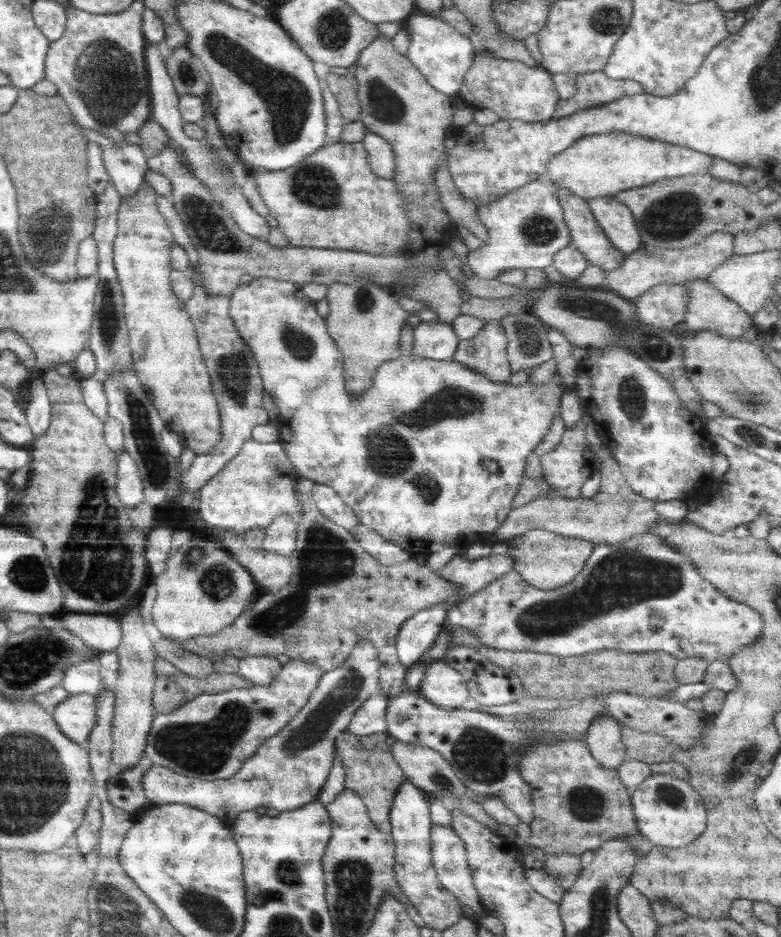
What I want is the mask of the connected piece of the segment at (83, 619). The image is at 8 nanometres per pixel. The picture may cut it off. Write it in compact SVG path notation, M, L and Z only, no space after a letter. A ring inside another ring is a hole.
M66 612L60 618L63 627L79 636L86 646L96 652L115 651L122 640L119 621L108 614L78 614Z

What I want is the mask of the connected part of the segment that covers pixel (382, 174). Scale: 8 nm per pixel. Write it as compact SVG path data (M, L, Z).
M367 131L361 143L366 151L367 161L372 172L384 180L394 179L396 163L388 141L373 132Z

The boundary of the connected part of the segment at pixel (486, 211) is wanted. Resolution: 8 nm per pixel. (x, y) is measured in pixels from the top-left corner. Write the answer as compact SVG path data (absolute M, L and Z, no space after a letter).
M534 180L496 200L478 205L477 213L487 228L488 240L467 255L466 266L474 275L492 280L503 270L543 269L553 264L554 255L571 245L570 231L555 191L545 180Z

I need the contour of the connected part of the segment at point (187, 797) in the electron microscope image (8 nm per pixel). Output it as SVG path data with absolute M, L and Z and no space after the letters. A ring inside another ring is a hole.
M360 639L348 660L324 673L310 700L274 736L267 738L257 751L245 760L240 770L222 781L204 781L174 772L170 768L152 765L143 774L143 791L148 801L158 804L186 804L205 810L223 821L229 828L237 814L258 807L291 811L317 801L318 793L328 778L336 754L336 737L344 732L361 704L381 694L376 647Z

